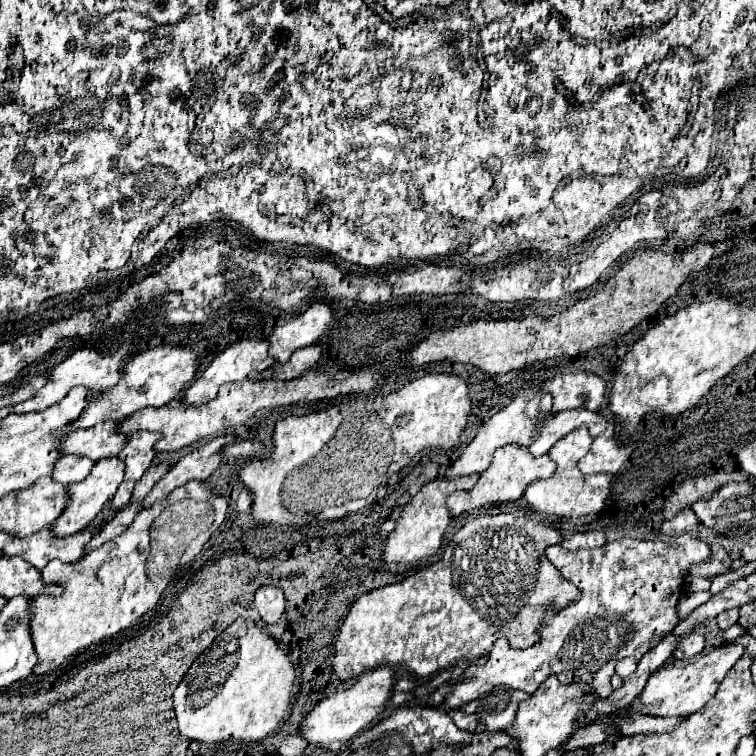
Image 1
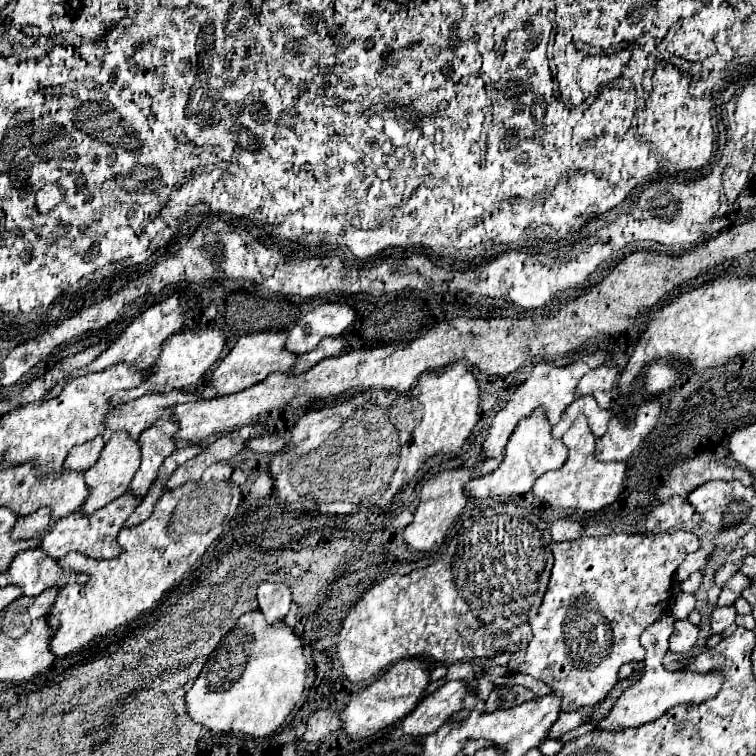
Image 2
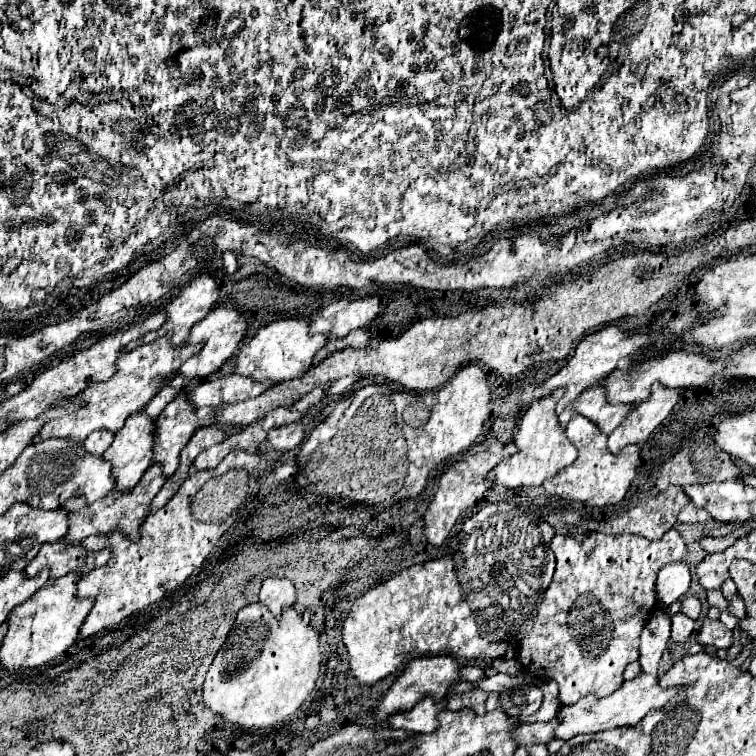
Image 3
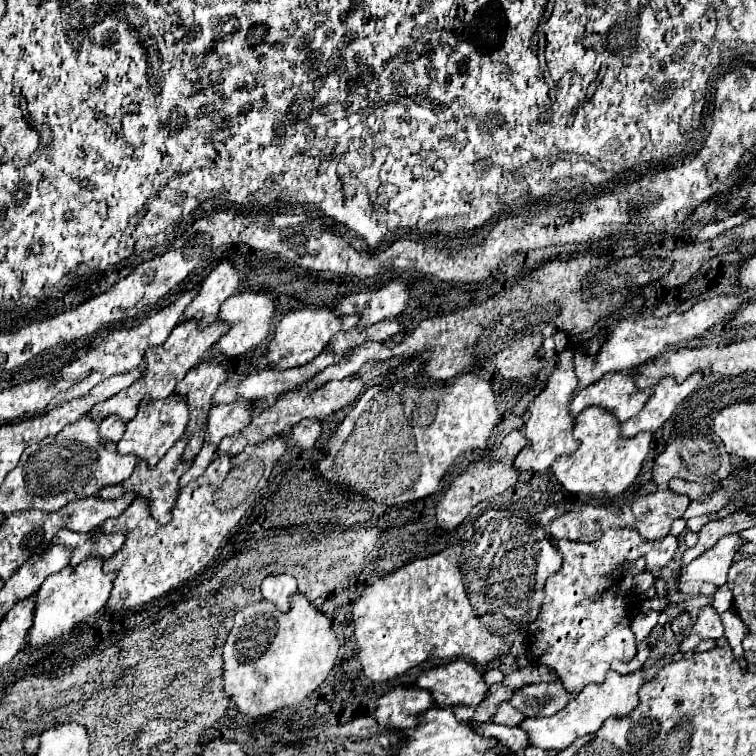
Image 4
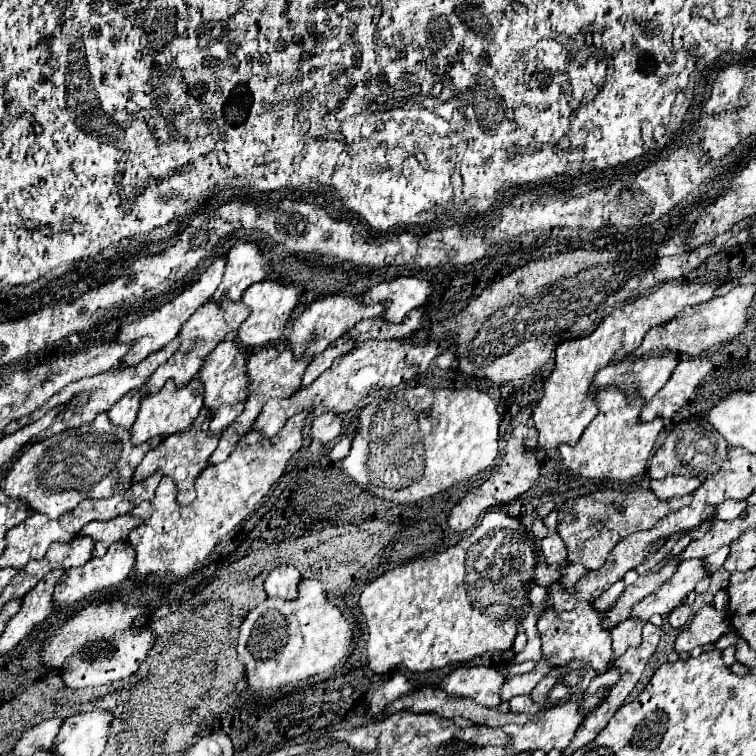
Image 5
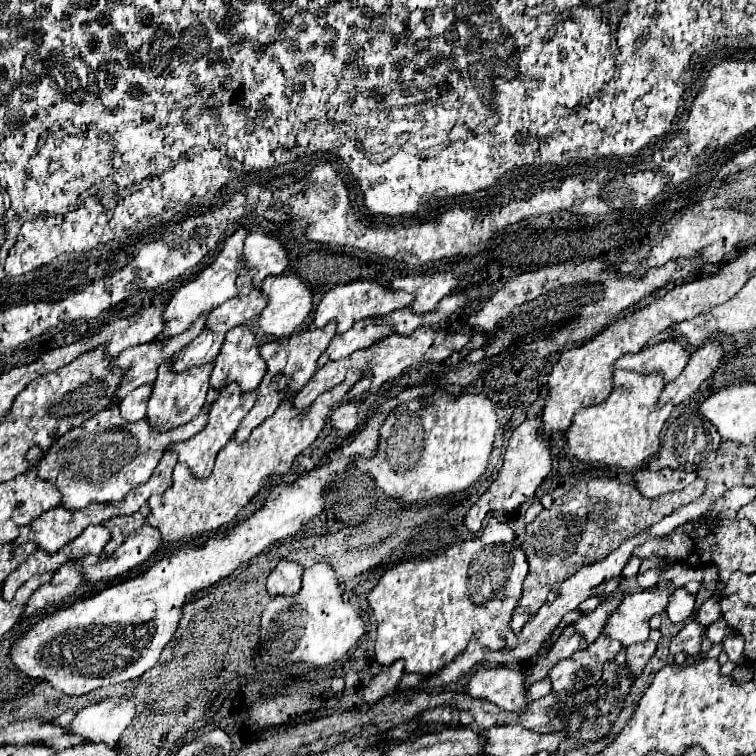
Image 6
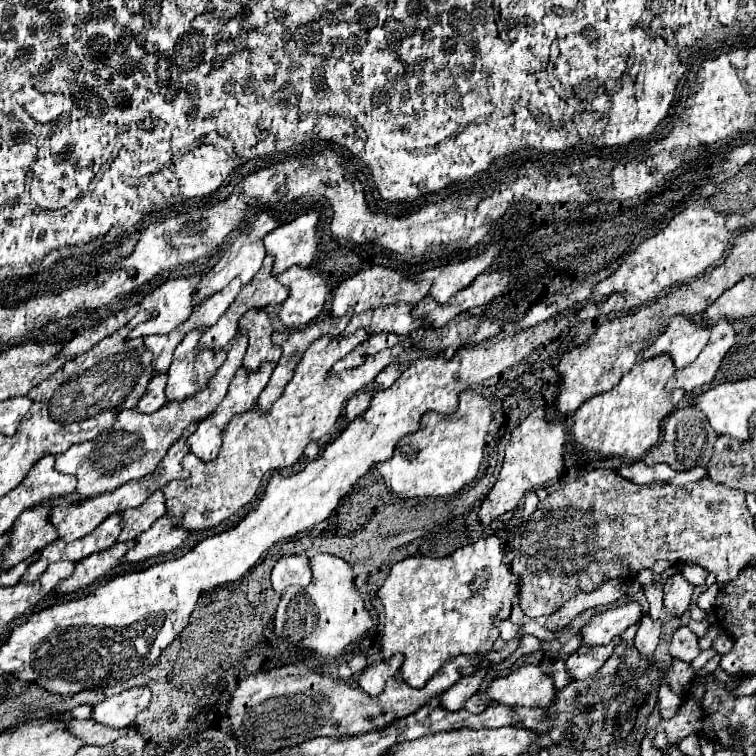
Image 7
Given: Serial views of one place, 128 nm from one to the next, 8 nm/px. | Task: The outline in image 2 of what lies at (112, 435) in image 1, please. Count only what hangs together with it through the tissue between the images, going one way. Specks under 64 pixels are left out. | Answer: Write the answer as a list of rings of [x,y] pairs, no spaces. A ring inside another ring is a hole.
[[[172,390],[168,394],[144,394],[138,400],[126,402],[122,404],[122,408],[114,410],[112,416],[108,416],[106,424],[106,432],[104,438],[110,440],[112,432],[120,430],[120,428],[128,428],[132,438],[138,438],[146,428],[150,428],[156,418],[160,418],[162,414],[174,414],[174,406],[176,404],[184,404],[184,402],[198,402],[204,400],[202,394],[198,392],[188,392],[188,390]]]

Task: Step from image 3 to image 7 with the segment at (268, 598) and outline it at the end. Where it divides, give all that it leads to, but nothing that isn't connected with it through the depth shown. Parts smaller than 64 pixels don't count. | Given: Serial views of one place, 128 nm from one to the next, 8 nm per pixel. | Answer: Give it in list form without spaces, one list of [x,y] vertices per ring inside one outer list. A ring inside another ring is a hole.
[[[304,554],[282,556],[272,570],[272,588],[284,594],[290,586],[308,586],[312,582],[310,560]]]

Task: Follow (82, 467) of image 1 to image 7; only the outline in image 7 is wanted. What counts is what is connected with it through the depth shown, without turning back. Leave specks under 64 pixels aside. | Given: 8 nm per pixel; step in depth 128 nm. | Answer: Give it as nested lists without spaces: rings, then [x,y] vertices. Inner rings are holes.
[[[166,372],[156,374],[156,376],[152,378],[152,382],[148,384],[148,390],[146,390],[146,394],[142,396],[142,400],[138,402],[136,410],[146,412],[146,414],[160,410],[160,408],[166,404],[166,396],[164,396],[166,380],[168,380],[168,374],[166,374]]]

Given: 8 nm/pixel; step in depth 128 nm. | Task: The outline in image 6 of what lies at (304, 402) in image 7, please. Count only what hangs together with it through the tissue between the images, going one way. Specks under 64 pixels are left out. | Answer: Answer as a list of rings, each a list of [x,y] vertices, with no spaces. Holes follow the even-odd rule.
[[[338,384],[330,392],[318,396],[312,406],[304,408],[306,416],[290,416],[290,424],[262,424],[252,430],[246,442],[236,442],[234,438],[230,438],[220,450],[210,478],[198,480],[185,463],[178,462],[172,473],[172,486],[164,493],[153,494],[149,498],[150,516],[146,522],[162,532],[166,544],[178,540],[196,540],[208,532],[218,530],[222,524],[232,522],[234,516],[258,494],[258,490],[264,486],[264,480],[272,478],[272,474],[266,474],[272,472],[272,466],[274,476],[286,474],[296,456],[320,436],[332,410],[326,408],[328,396],[336,398],[336,406],[342,400],[340,390],[344,392],[344,388],[340,388]]]

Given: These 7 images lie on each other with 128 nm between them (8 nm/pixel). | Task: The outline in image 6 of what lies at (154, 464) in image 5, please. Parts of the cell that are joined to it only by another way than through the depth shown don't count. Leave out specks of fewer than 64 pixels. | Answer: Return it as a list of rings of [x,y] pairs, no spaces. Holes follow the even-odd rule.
[[[228,384],[222,394],[218,396],[218,400],[214,402],[212,410],[210,410],[210,420],[206,424],[206,428],[202,432],[198,432],[196,436],[192,436],[190,440],[186,442],[178,442],[178,444],[172,444],[168,450],[176,450],[178,452],[178,460],[180,462],[186,462],[190,466],[190,470],[194,472],[196,478],[208,478],[208,474],[212,472],[214,468],[214,460],[220,452],[220,448],[230,440],[232,432],[236,432],[240,420],[248,414],[248,410],[254,406],[256,402],[256,390],[250,392],[250,394],[244,394],[240,392],[240,388],[236,384]]]

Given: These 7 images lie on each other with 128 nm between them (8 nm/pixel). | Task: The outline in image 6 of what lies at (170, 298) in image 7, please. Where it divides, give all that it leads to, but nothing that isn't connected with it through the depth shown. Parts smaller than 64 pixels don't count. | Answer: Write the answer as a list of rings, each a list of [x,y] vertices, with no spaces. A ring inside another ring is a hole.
[[[160,298],[158,302],[154,302],[154,304],[146,306],[146,308],[142,308],[142,312],[138,312],[138,314],[134,314],[134,316],[128,316],[128,318],[110,322],[106,328],[102,328],[98,334],[94,334],[94,336],[90,336],[90,338],[84,338],[84,340],[78,340],[78,342],[70,344],[70,346],[52,350],[50,356],[52,356],[54,362],[50,364],[50,368],[52,368],[52,370],[54,370],[54,366],[60,368],[60,366],[68,364],[70,360],[74,360],[78,354],[82,354],[82,352],[86,352],[86,350],[92,350],[92,348],[96,348],[96,346],[100,346],[100,344],[106,346],[106,354],[108,354],[108,356],[118,356],[122,350],[126,350],[126,348],[130,348],[130,346],[134,346],[134,344],[144,344],[144,342],[156,340],[156,336],[160,336],[162,330],[164,330],[162,312],[164,312],[168,300],[170,300],[170,298]]]

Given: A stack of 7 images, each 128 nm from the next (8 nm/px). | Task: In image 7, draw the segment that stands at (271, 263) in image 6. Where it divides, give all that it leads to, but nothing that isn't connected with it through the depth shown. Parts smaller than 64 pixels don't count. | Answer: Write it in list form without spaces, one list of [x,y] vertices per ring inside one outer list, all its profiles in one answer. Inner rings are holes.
[[[308,210],[300,218],[276,228],[264,240],[268,254],[276,256],[274,274],[286,272],[290,266],[310,266],[318,252],[316,228],[320,224],[320,212]]]

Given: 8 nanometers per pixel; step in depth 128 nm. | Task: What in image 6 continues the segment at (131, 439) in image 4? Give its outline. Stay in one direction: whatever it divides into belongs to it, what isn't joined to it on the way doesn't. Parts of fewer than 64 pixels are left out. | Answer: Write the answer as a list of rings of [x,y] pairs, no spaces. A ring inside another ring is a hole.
[[[174,356],[168,358],[166,362],[162,362],[162,366],[158,368],[154,392],[152,392],[152,398],[148,400],[150,424],[160,426],[164,430],[168,430],[172,426],[186,424],[188,420],[192,420],[202,410],[202,406],[206,402],[208,388],[210,388],[210,374],[212,374],[212,366],[214,366],[214,362],[208,362],[208,364],[202,364],[202,366],[194,366],[186,372],[174,372],[172,362],[174,362]]]

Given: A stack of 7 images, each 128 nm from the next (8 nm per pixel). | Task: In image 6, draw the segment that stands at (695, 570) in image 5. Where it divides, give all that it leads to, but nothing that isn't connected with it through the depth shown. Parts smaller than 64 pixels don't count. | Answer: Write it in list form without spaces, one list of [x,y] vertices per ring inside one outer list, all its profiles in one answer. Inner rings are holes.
[[[674,586],[664,590],[642,590],[622,598],[620,606],[608,616],[602,634],[622,644],[634,644],[648,638],[648,620],[664,612]]]

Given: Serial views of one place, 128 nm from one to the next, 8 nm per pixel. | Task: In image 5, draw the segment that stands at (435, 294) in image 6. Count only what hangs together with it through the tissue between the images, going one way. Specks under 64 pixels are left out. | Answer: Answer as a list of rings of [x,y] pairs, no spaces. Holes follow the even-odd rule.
[[[397,276],[390,282],[374,286],[366,294],[366,300],[368,304],[386,302],[388,310],[384,312],[384,320],[400,322],[410,310],[422,306],[430,296],[432,286],[428,280],[418,280],[414,276]]]

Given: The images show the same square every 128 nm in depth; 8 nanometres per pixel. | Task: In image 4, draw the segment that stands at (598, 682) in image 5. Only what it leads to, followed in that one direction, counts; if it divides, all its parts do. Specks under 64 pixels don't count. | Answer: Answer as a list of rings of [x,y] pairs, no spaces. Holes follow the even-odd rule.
[[[610,670],[602,684],[588,684],[574,700],[570,700],[566,704],[566,708],[562,708],[554,716],[524,718],[520,722],[520,728],[524,732],[528,732],[528,740],[532,746],[544,748],[544,750],[564,750],[568,744],[572,744],[572,740],[586,736],[590,732],[596,732],[608,716],[630,714],[638,706],[638,688],[642,684],[644,684],[642,670],[634,672],[632,676],[622,676],[622,674]]]

